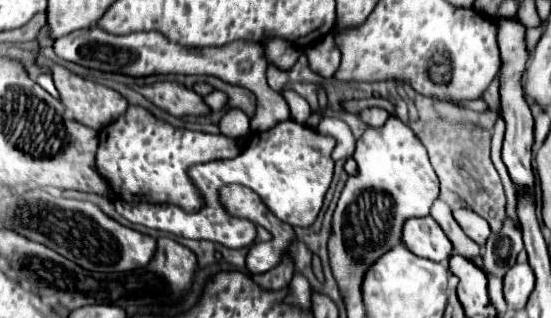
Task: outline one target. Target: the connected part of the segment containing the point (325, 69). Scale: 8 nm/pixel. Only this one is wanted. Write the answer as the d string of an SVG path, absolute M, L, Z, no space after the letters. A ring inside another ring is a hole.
M325 37L323 41L319 41L317 45L309 47L307 51L307 59L309 59L309 67L319 73L319 75L335 75L339 69L339 61L341 61L341 53L333 43L333 37Z

